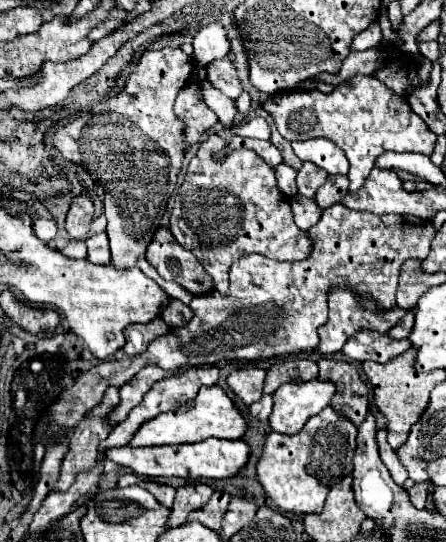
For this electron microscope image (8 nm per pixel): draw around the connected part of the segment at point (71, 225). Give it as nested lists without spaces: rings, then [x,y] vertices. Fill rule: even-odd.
[[[85,195],[73,197],[65,223],[67,233],[73,239],[85,239],[91,233],[91,221],[93,221],[93,201]]]

